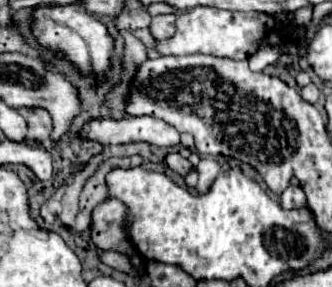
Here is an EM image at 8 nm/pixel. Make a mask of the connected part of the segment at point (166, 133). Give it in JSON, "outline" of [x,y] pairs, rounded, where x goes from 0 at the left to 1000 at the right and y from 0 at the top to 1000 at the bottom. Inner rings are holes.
{"outline":[[[383,408],[370,422],[286,415],[256,436],[250,470],[310,505],[407,491],[443,491],[473,512],[539,505],[539,456],[521,436],[503,436],[497,422],[479,422],[467,408]]]}

